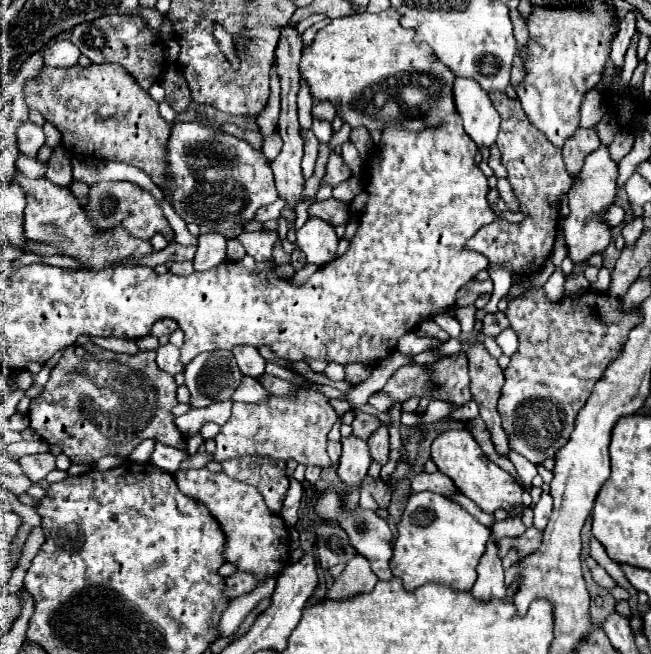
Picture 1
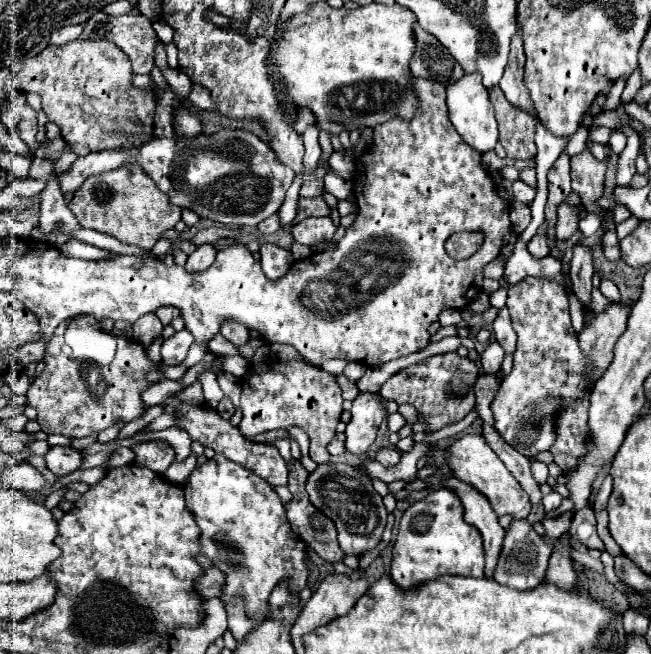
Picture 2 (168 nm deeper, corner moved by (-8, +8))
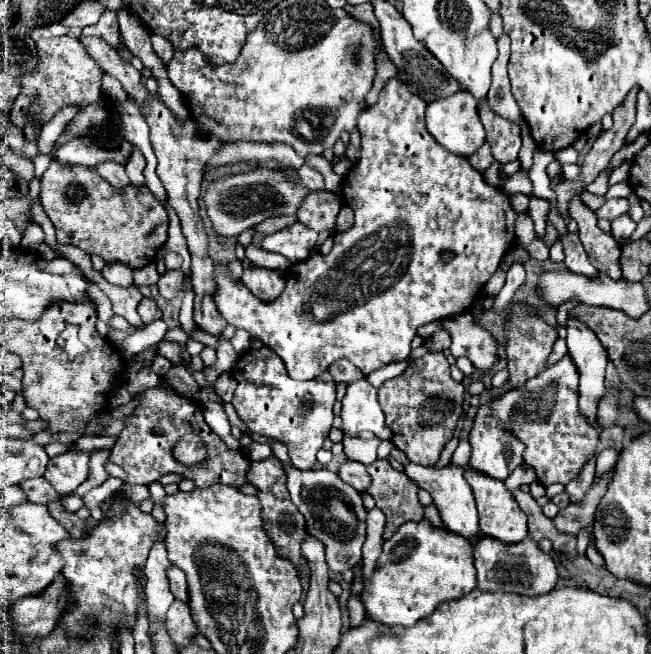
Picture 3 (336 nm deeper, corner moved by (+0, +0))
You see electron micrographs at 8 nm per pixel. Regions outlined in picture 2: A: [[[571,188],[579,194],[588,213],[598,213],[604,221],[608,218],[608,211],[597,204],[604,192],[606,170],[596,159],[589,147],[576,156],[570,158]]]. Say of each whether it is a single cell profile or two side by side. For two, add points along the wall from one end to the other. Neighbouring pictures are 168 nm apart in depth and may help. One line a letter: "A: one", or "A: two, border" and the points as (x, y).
A: one

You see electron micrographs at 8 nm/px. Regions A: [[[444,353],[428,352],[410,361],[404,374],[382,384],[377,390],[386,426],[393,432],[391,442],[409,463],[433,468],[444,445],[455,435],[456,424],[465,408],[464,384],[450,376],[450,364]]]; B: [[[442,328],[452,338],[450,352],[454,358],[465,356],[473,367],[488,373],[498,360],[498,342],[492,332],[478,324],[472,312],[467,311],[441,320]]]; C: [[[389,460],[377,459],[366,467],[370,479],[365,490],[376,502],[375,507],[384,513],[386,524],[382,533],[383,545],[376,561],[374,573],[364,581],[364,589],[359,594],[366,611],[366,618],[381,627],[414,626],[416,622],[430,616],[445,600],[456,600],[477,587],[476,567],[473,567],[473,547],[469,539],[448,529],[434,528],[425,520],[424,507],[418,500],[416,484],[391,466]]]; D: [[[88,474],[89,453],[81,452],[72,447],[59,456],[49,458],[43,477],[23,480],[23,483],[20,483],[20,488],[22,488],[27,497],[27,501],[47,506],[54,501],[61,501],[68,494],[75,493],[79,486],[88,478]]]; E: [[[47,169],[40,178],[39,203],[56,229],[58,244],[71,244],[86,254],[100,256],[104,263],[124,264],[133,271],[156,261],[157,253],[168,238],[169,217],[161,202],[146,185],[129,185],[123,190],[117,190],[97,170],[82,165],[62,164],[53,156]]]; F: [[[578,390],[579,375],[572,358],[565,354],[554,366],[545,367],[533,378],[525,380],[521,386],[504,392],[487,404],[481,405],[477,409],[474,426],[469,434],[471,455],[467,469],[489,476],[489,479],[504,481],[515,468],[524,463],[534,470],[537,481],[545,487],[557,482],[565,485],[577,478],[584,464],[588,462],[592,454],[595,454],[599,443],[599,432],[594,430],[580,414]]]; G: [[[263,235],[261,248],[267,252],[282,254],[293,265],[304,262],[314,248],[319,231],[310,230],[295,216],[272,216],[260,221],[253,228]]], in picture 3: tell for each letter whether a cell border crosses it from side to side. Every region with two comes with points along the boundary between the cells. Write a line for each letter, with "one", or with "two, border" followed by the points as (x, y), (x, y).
A: one
B: one
C: two, border (424, 519), (405, 522), (388, 539), (383, 541)
D: two, border (43, 477), (53, 486), (63, 496)
E: one
F: two, border (491, 401), (490, 415), (506, 432), (524, 446), (522, 452), (523, 462)
G: two, border (298, 221), (281, 228), (264, 236)

